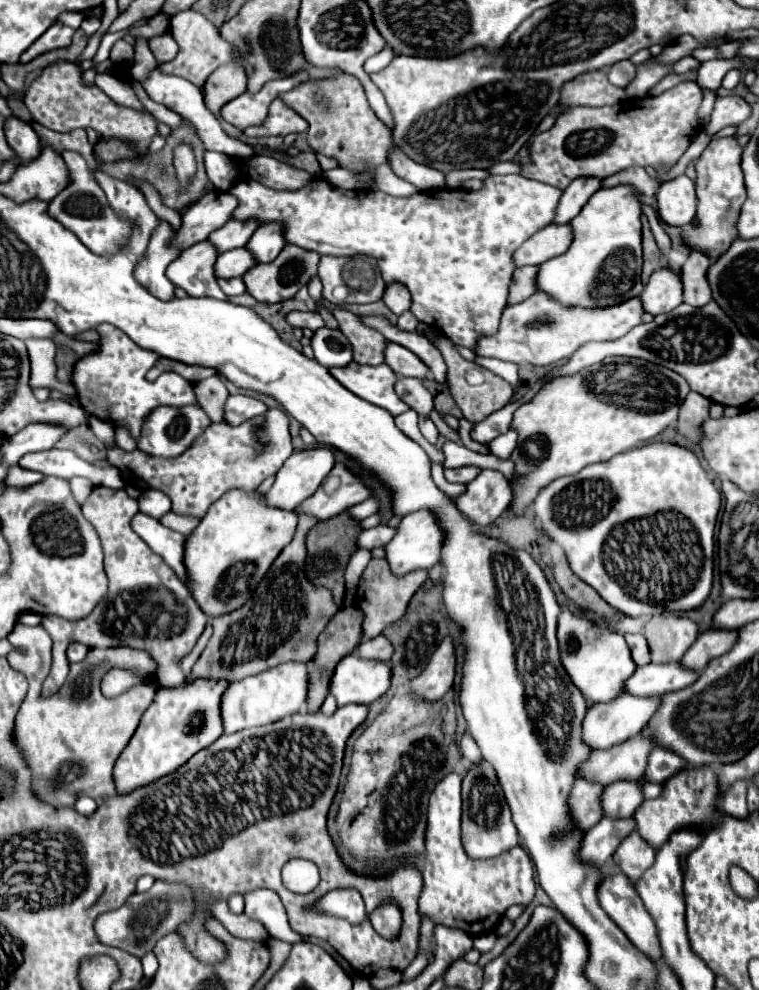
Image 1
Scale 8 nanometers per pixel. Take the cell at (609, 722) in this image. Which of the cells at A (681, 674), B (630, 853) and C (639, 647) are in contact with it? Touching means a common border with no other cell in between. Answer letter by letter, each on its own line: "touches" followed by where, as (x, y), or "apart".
A: touches (641, 696)
B: apart
C: apart

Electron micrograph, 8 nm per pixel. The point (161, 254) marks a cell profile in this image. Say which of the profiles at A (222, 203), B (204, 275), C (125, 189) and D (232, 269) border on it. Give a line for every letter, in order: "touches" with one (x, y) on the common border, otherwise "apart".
A: touches (175, 244)
B: touches (168, 267)
C: touches (149, 239)
D: apart

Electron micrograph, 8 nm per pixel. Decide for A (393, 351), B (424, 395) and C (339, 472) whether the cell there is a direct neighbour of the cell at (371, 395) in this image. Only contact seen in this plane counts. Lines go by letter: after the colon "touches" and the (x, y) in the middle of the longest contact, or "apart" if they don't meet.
A: touches (391, 369)
B: touches (399, 395)
C: apart

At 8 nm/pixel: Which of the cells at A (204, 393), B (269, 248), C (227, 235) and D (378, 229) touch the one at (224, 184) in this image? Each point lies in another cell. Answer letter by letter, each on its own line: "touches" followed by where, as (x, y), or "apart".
A: apart
B: apart
C: apart
D: touches (235, 183)

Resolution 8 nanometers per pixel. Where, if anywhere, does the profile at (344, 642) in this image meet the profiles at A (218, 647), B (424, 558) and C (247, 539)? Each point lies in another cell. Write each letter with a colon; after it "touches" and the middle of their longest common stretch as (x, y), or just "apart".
A: touches (321, 633)
B: apart
C: apart

